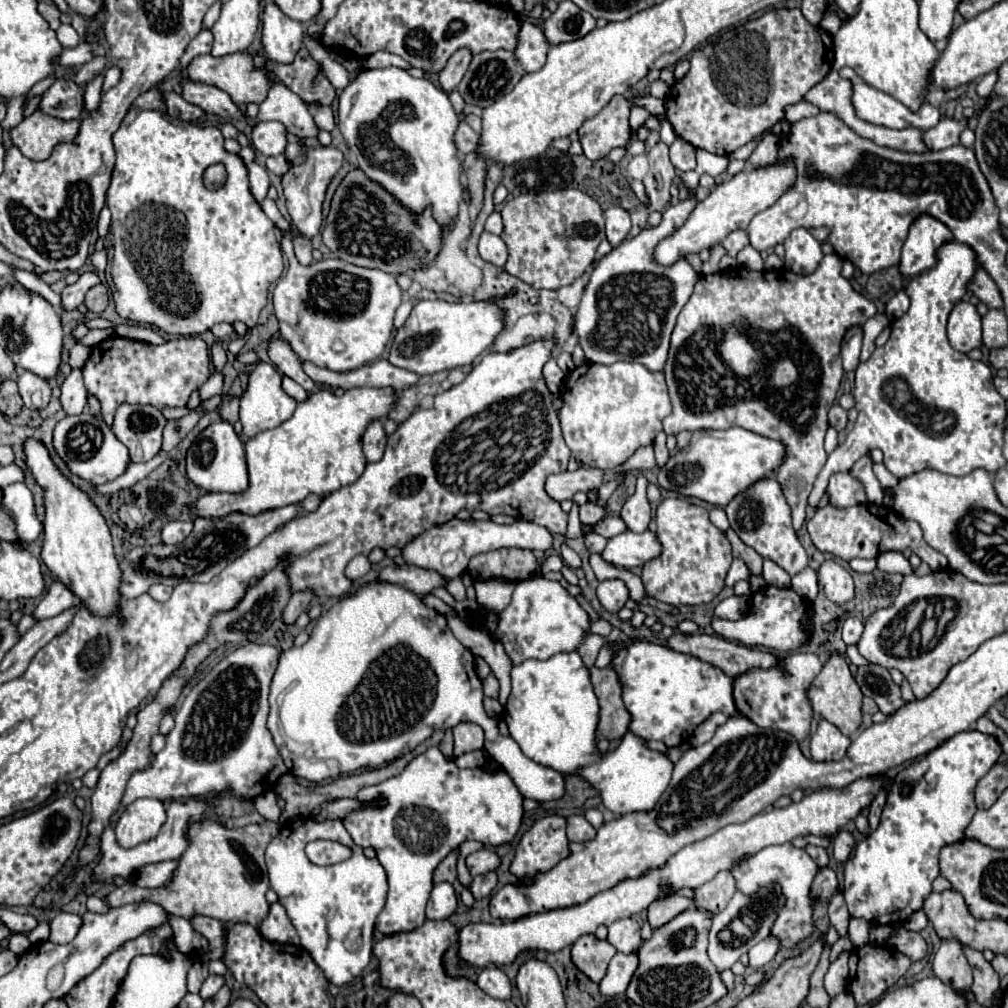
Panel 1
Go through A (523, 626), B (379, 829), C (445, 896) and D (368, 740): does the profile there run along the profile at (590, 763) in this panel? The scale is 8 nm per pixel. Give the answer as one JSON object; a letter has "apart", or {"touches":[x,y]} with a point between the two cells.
{"A":{"touches":[546,658]},"B":"apart","C":"apart","D":{"touches":[525,754]}}

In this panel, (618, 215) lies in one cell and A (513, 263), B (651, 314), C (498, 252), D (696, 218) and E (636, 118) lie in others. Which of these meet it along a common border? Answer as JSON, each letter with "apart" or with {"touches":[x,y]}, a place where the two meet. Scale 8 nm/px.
{"A":{"touches":[604,224]},"B":{"touches":[619,243]},"C":"apart","D":"apart","E":"apart"}

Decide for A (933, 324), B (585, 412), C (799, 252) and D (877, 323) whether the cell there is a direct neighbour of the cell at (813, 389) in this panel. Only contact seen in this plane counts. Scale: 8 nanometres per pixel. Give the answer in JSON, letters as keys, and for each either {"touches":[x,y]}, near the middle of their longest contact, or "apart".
{"A":{"touches":[814,480]},"B":{"touches":[669,400]},"C":{"touches":[804,274]},"D":{"touches":[869,317]}}

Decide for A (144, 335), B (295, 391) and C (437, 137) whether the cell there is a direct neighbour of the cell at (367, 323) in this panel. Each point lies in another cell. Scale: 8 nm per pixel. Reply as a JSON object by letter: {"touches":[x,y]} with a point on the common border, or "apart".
{"A":"apart","B":"apart","C":"apart"}

